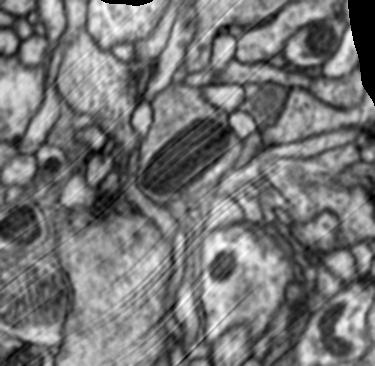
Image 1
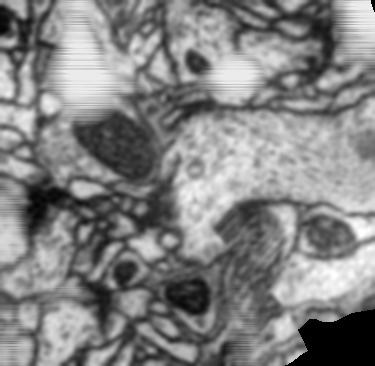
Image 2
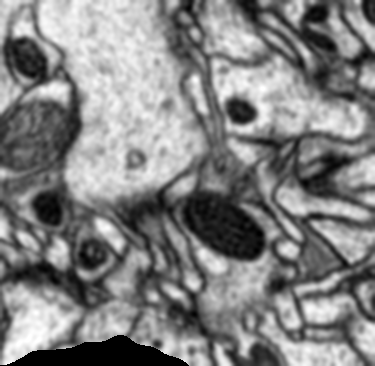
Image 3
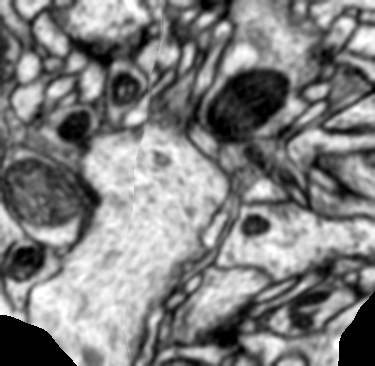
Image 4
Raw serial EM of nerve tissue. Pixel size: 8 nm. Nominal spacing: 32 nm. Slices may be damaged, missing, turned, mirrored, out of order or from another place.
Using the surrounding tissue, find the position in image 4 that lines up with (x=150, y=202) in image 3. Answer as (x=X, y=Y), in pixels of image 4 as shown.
(x=176, y=123)

